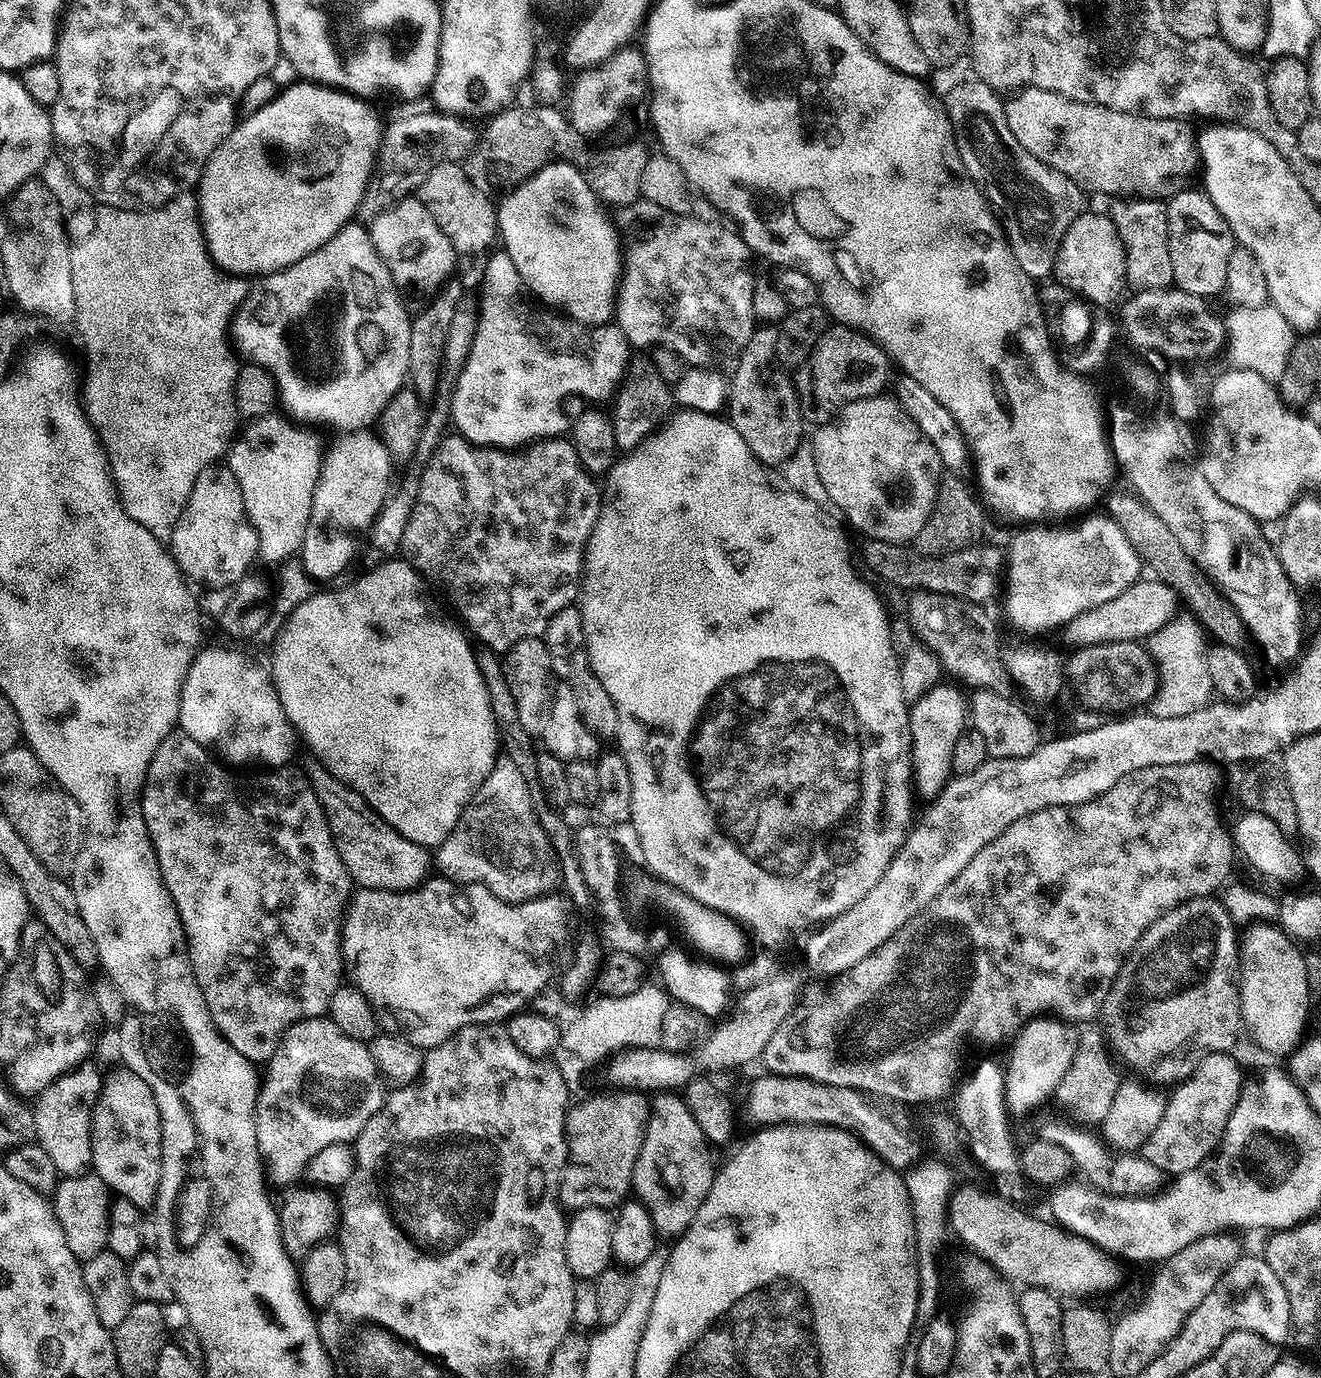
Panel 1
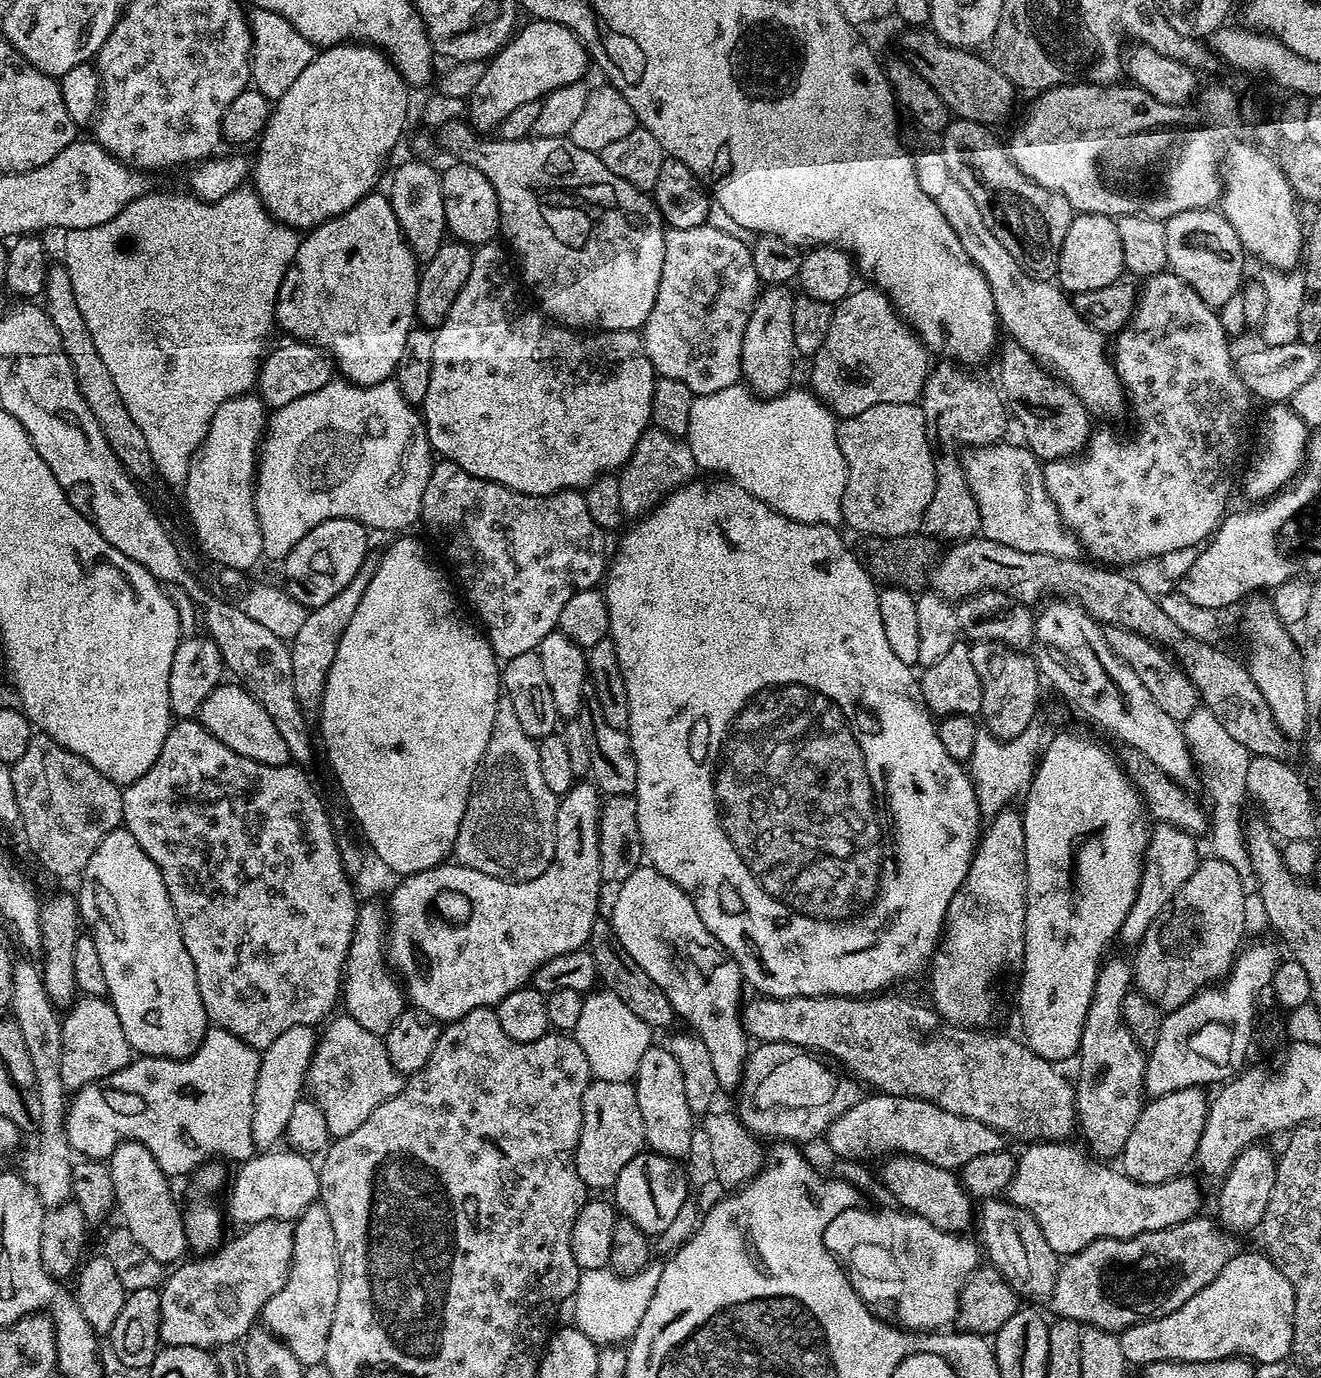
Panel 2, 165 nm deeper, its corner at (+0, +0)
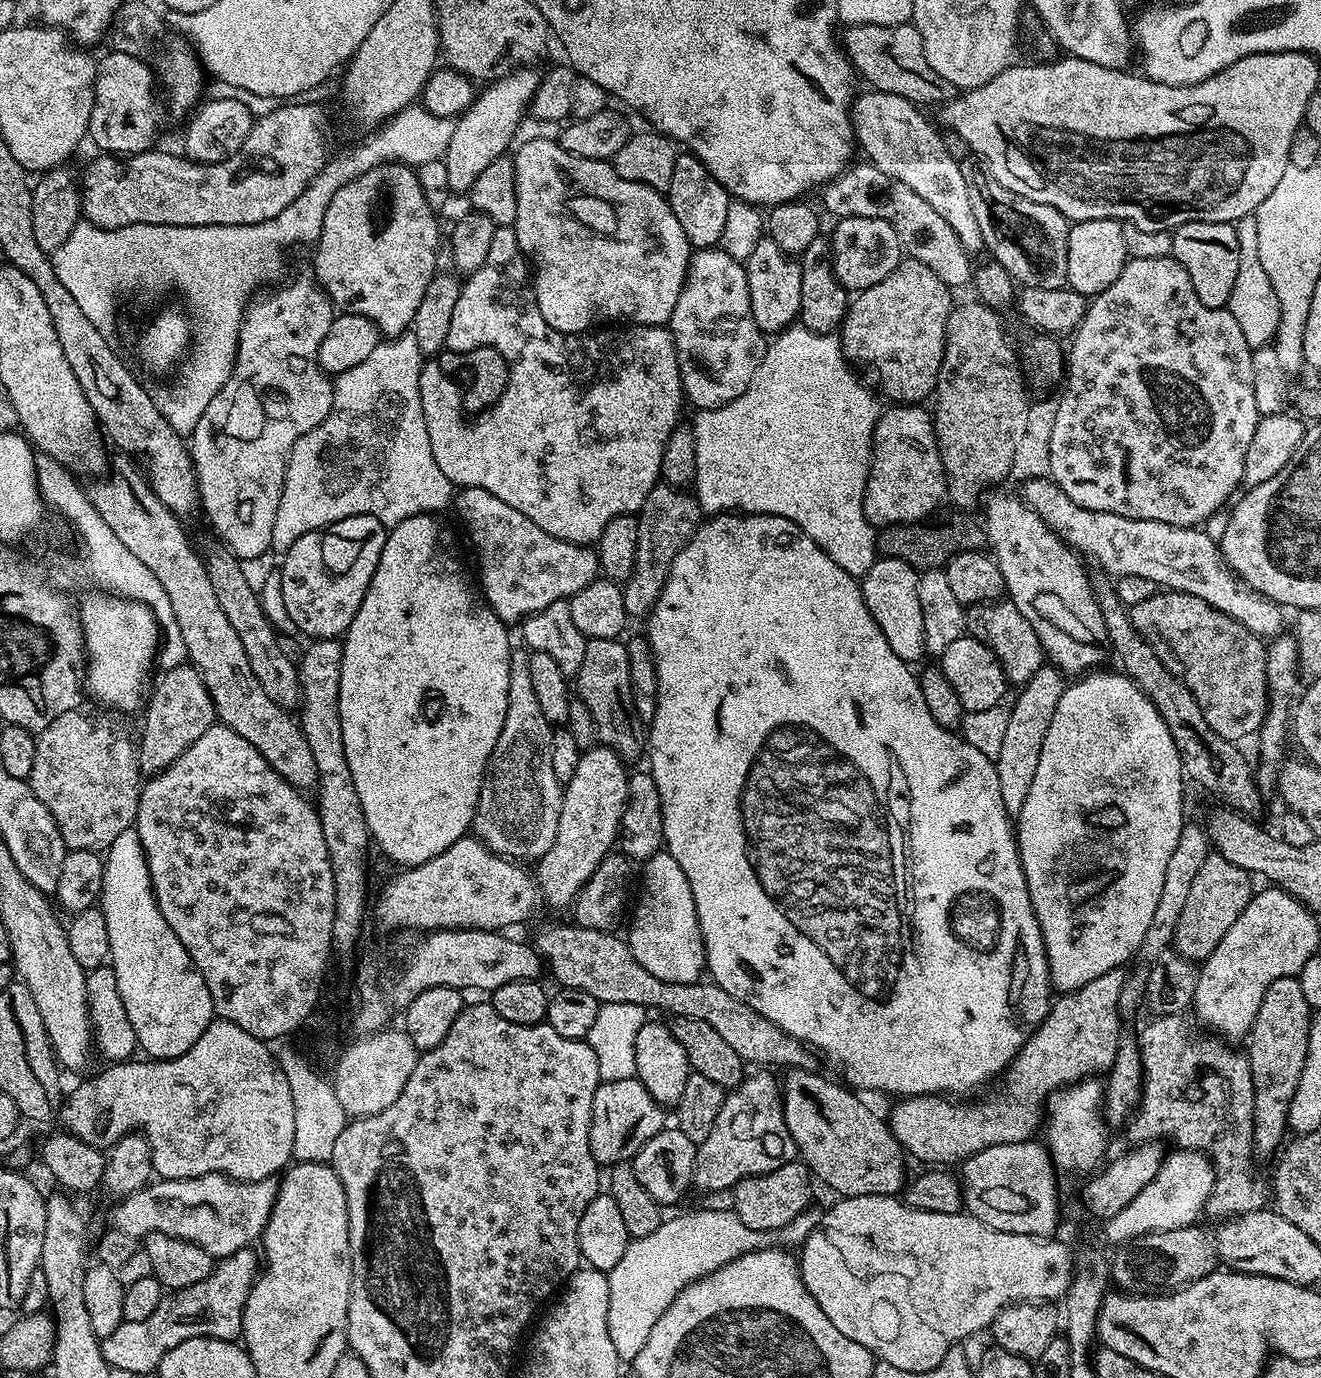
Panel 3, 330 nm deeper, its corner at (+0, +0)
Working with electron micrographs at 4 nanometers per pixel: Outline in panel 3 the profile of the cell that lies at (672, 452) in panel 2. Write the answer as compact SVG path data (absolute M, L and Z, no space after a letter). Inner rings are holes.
M660 482L654 490L650 490L646 502L636 516L636 521L638 522L638 554L632 567L632 574L623 585L623 589L629 617L644 618L656 605L656 599L660 596L662 586L668 577L668 568L674 562L674 558L700 527L702 513L695 495L677 490L671 484Z

